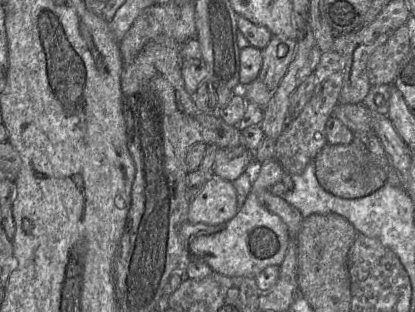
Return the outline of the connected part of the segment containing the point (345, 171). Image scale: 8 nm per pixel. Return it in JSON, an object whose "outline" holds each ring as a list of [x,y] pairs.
{"outline":[[[327,143],[314,159],[315,173],[319,184],[329,193],[355,199],[367,196],[387,183],[387,173],[374,163],[358,146],[350,144]]]}

